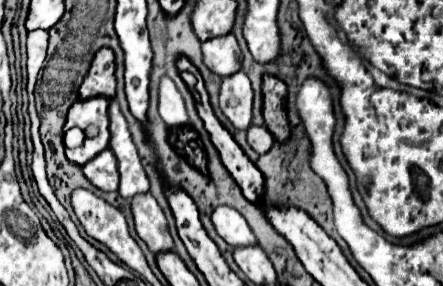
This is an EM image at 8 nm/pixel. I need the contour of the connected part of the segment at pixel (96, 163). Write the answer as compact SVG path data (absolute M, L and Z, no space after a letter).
M110 150L100 152L96 158L92 158L84 168L84 176L102 192L114 192L118 190L118 172L116 172L116 160L112 158Z

